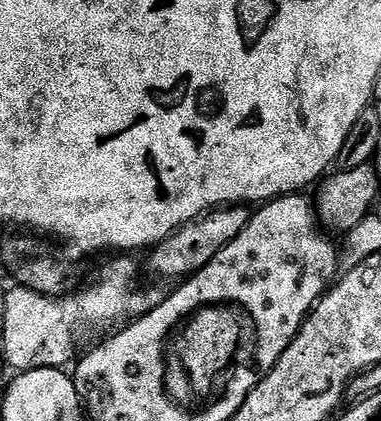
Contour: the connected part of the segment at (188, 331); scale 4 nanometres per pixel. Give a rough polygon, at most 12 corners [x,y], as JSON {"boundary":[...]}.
{"boundary":[[200,309],[171,349],[195,396],[214,396],[245,337],[242,310]]}

